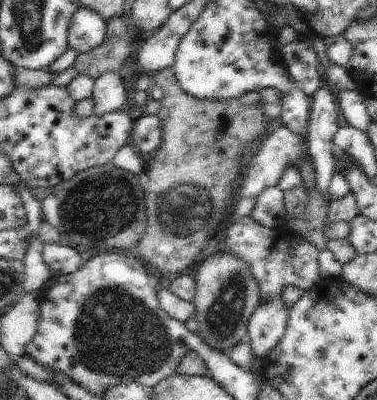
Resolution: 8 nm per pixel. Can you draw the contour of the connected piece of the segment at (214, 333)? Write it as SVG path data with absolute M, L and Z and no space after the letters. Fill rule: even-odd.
M231 251L210 254L197 270L195 319L199 321L197 334L212 349L226 352L248 334L251 315L261 304L259 281L253 276L251 265Z

